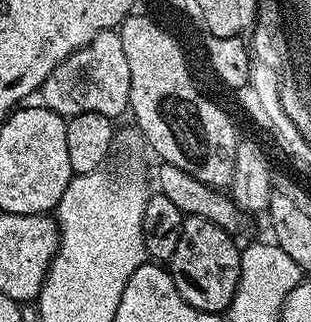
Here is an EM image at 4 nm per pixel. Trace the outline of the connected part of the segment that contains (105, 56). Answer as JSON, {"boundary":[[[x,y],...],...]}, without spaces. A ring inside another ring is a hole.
{"boundary":[[[107,29],[95,37],[89,45],[83,45],[75,49],[63,63],[48,76],[46,83],[38,90],[42,98],[42,104],[46,109],[52,109],[55,113],[65,119],[77,117],[83,113],[97,113],[106,115],[113,119],[129,112],[130,106],[130,63],[126,63],[126,51],[122,51],[122,39],[116,29]]]}

